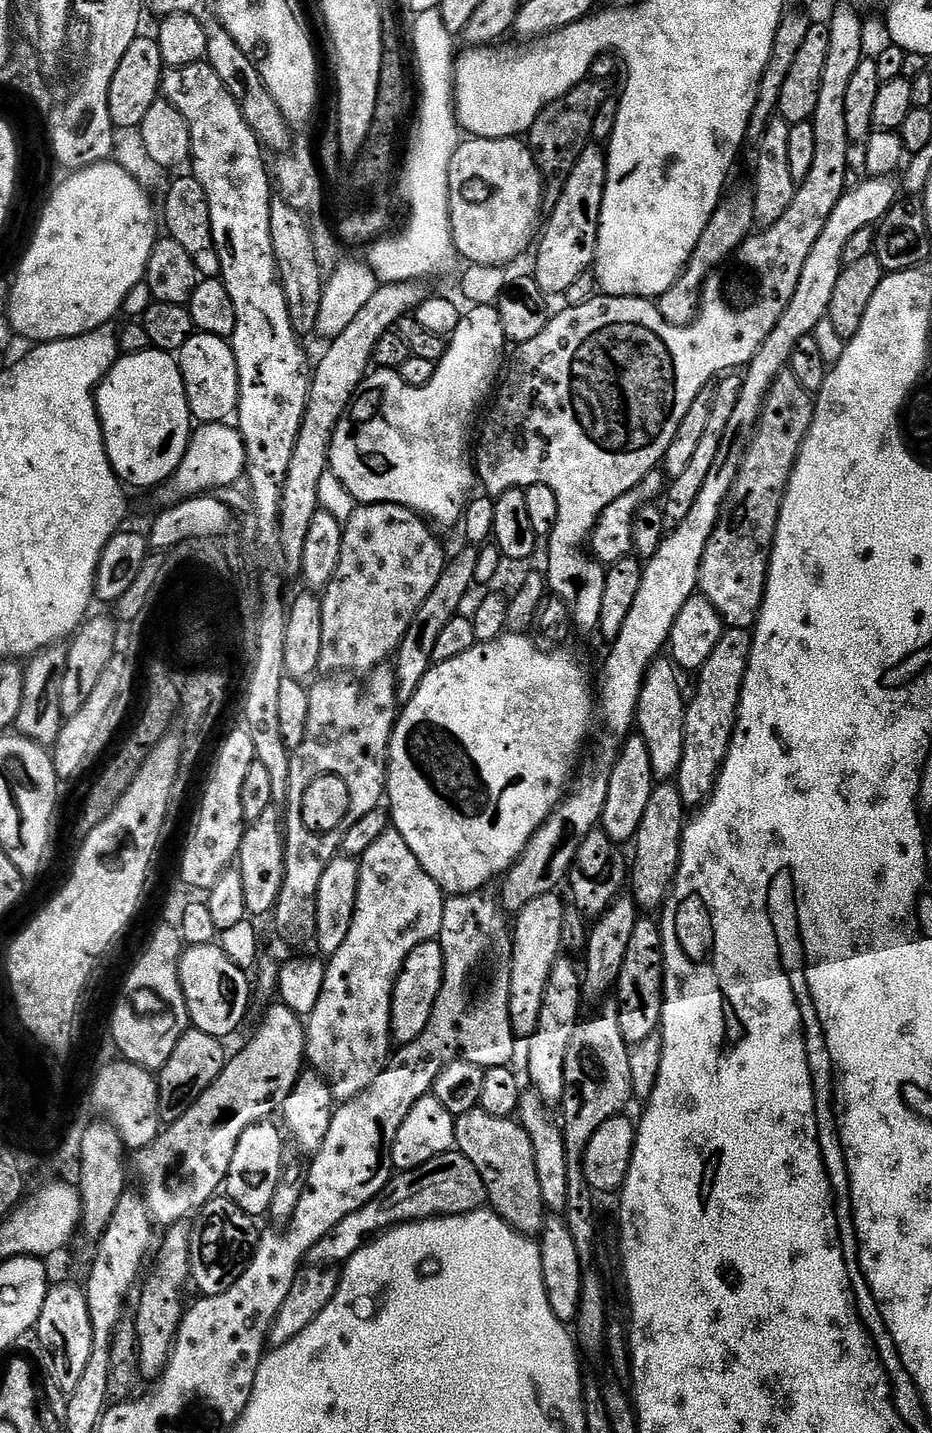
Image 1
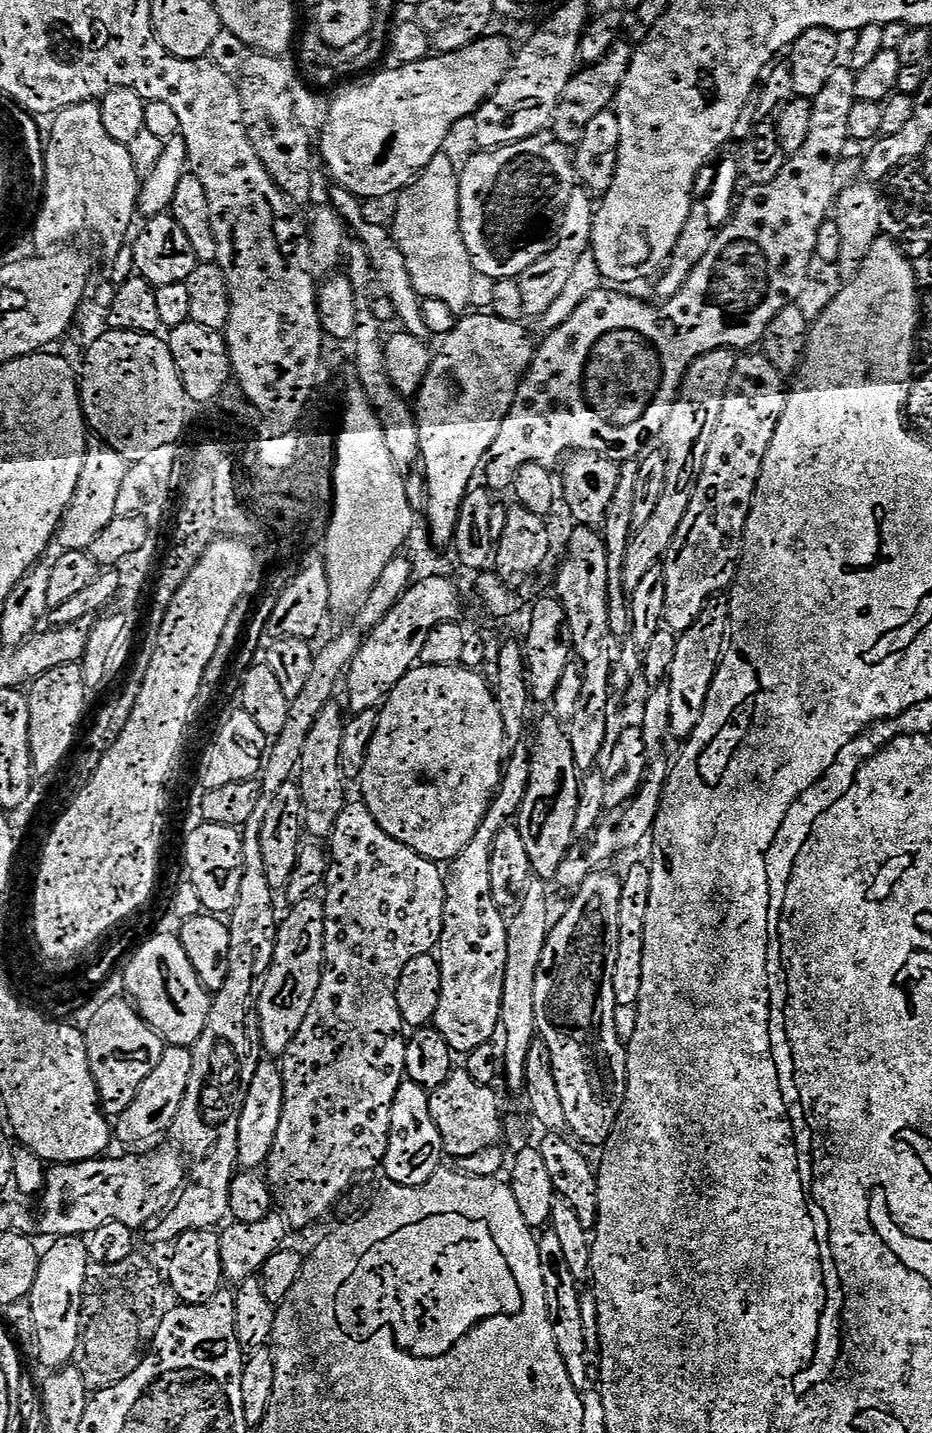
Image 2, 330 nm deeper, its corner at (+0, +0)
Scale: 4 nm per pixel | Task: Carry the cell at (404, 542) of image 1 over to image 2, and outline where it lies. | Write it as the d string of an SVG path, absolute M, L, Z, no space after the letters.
M336 702L327 704L322 714L318 714L314 722L314 730L310 730L310 738L306 738L306 746L302 746L298 787L304 799L304 826L307 835L312 838L331 837L334 826L346 806L346 799L344 800L346 777L342 760L346 715L344 716L345 709L343 707L340 709L338 704Z

